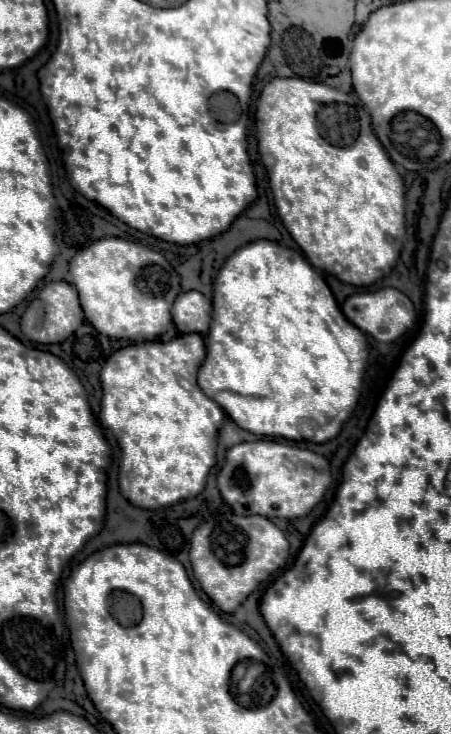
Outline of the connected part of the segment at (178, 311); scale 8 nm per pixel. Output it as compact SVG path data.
M200 291L180 293L172 307L172 319L180 333L208 333L210 325L210 301Z

